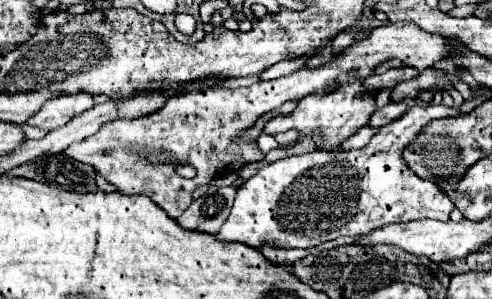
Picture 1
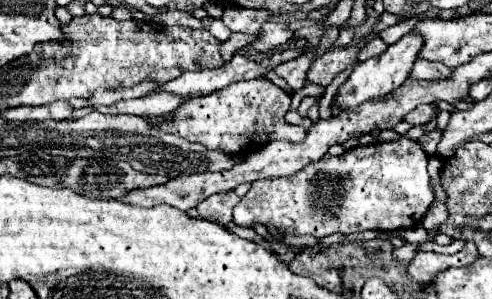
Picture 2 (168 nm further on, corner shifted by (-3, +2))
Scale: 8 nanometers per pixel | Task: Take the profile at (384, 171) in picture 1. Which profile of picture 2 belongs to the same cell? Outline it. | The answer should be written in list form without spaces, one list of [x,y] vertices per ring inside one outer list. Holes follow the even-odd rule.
[[[400,136],[398,140],[394,142],[374,142],[374,144],[368,144],[368,146],[362,146],[362,148],[350,148],[346,150],[344,154],[340,156],[322,156],[320,160],[304,166],[300,172],[292,174],[292,176],[282,176],[282,178],[268,178],[268,180],[258,180],[252,184],[252,188],[248,190],[248,194],[236,204],[234,208],[234,224],[236,226],[246,226],[246,228],[252,228],[254,224],[264,224],[264,226],[270,226],[274,224],[274,228],[282,234],[282,236],[306,236],[306,234],[312,234],[316,238],[324,238],[324,236],[330,236],[330,234],[336,234],[336,232],[342,232],[342,234],[352,234],[352,232],[366,232],[366,230],[402,230],[402,228],[412,228],[416,224],[420,224],[420,220],[424,218],[424,214],[428,212],[428,206],[434,204],[434,192],[432,192],[432,186],[430,186],[430,176],[426,172],[426,164],[428,164],[428,156],[426,152],[422,150],[420,142],[414,140],[414,138],[408,138],[408,136]]]

